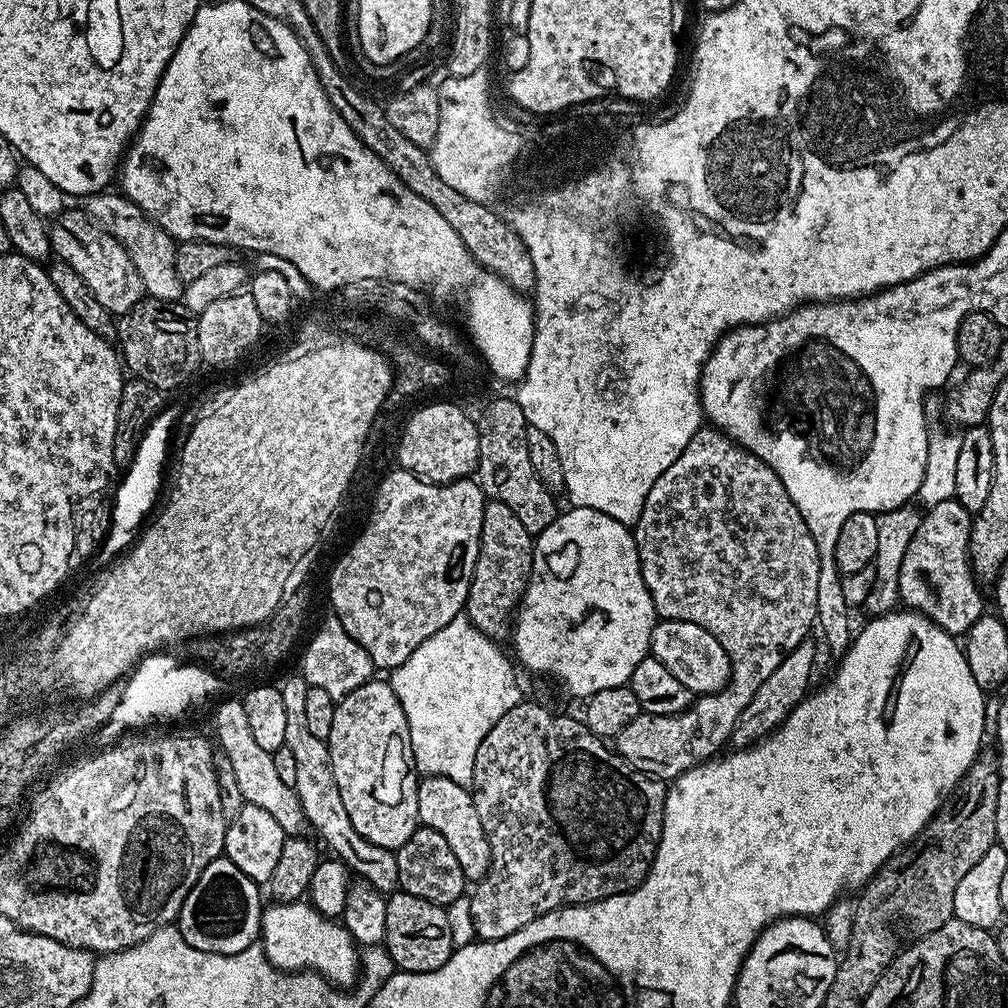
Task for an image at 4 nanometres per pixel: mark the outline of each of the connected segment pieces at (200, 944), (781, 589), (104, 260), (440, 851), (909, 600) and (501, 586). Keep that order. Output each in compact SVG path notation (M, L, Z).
M220 855L217 860L210 862L210 866L206 866L206 870L202 870L202 874L198 874L198 882L194 882L190 894L186 894L186 898L182 902L178 917L178 927L182 938L186 938L186 942L190 942L190 946L194 946L194 950L203 952L238 954L242 950L246 950L250 945L257 943L260 936L262 919L260 892L262 896L262 888L257 881L242 874L242 870L238 870L238 866L234 866L234 862L230 862L227 856Z
M701 426L694 434L694 438L690 438L686 450L682 450L678 459L660 475L658 482L654 482L654 486L650 486L650 494L646 494L640 517L634 521L634 535L640 559L640 573L646 582L646 590L656 607L657 617L660 620L694 622L698 626L710 630L710 634L714 634L714 638L718 638L718 642L722 642L722 650L726 650L728 661L732 664L732 675L728 685L720 692L697 695L694 703L678 714L667 716L666 714L641 712L638 718L634 718L634 722L630 722L626 726L626 730L622 730L615 736L614 751L616 755L623 758L634 770L644 772L661 782L671 782L682 774L686 774L690 769L703 764L705 760L713 759L723 749L720 747L731 741L734 726L738 726L738 718L742 718L742 710L746 710L746 706L750 706L750 698L754 698L754 694L758 694L758 686L762 686L762 682L766 682L766 678L770 678L770 674L774 674L774 670L778 670L778 666L782 662L782 658L786 658L786 654L794 651L803 640L809 639L811 632L808 631L816 624L818 574L822 570L822 561L818 554L818 546L798 510L798 506L794 506L790 494L786 494L786 486L782 486L782 478L778 478L778 474L774 474L774 470L770 470L770 466L766 466L766 462L762 458L758 458L753 452L747 452L741 444L731 440L719 428L711 426Z
M65 210L51 221L48 237L52 243L55 259L64 260L73 270L81 275L86 286L94 293L94 298L106 306L113 314L130 311L146 293L142 286L142 278L138 278L138 270L134 270L134 262L130 262L130 254L105 228L95 224L87 212Z
M418 826L406 843L396 850L395 858L397 885L401 891L425 898L443 908L465 895L468 881L462 874L458 858L451 853L446 838L433 828Z
M956 499L938 502L938 506L927 509L920 517L918 534L914 534L914 542L910 542L906 550L906 558L902 558L902 574L900 575L900 604L905 609L920 612L932 620L943 632L957 638L963 637L985 615L984 596L981 585L972 574L972 561L968 558L970 534L972 533L973 513L966 510Z
M497 500L485 503L478 562L470 582L466 615L469 622L491 640L504 642L509 639L514 627L514 613L532 573L533 543L533 536L518 518L514 518L510 506Z

